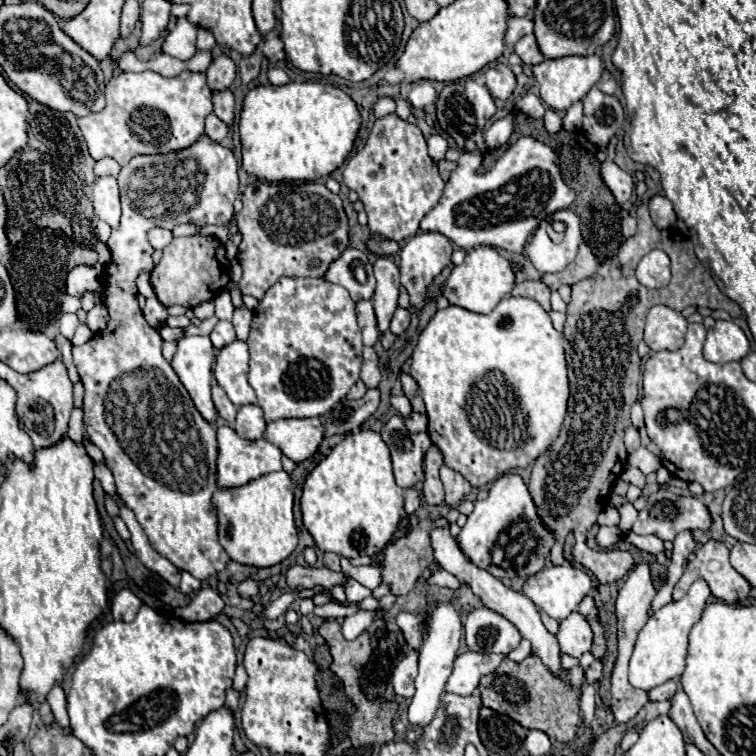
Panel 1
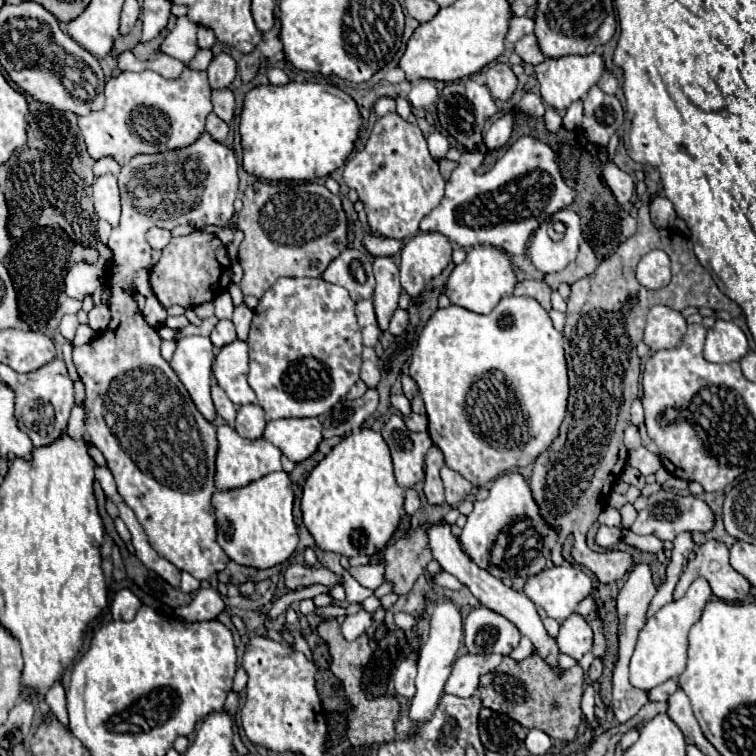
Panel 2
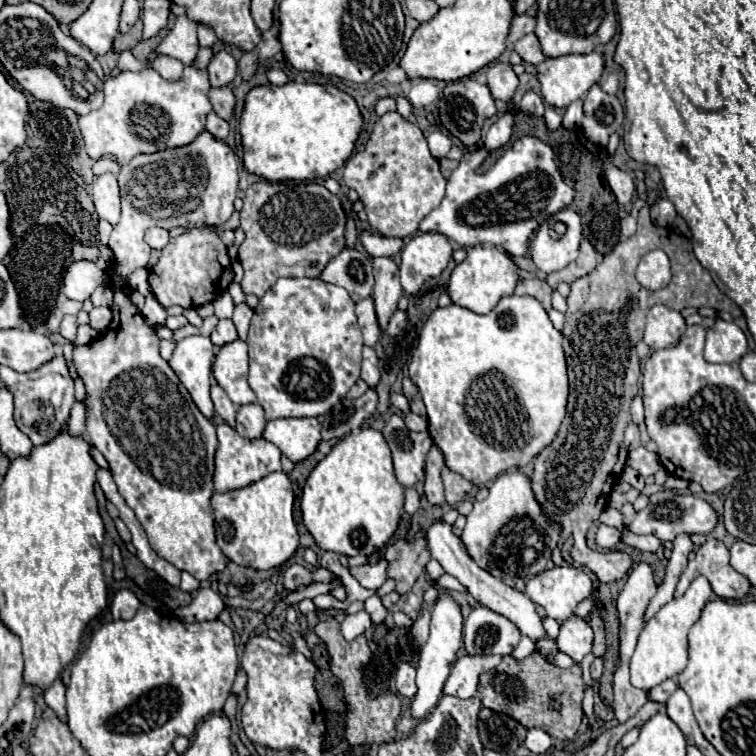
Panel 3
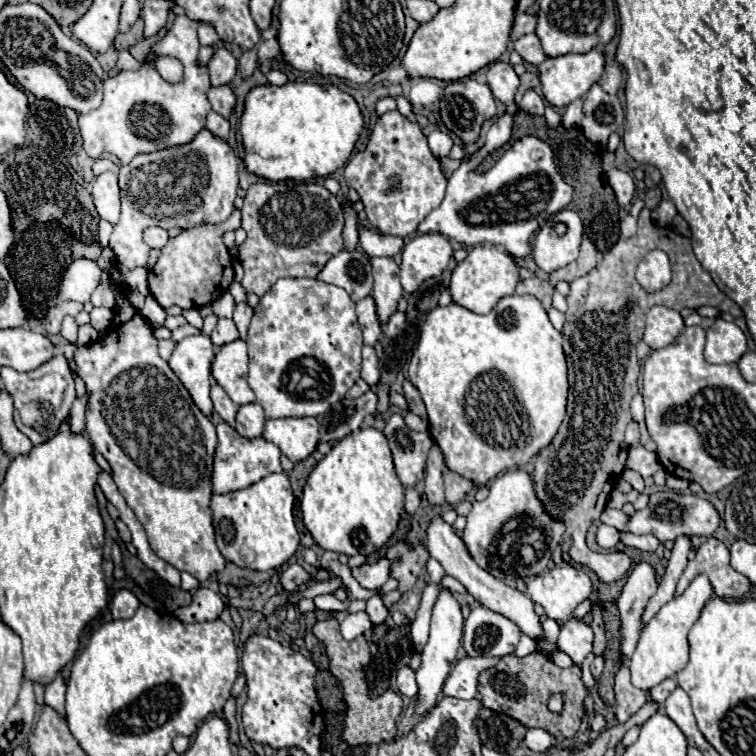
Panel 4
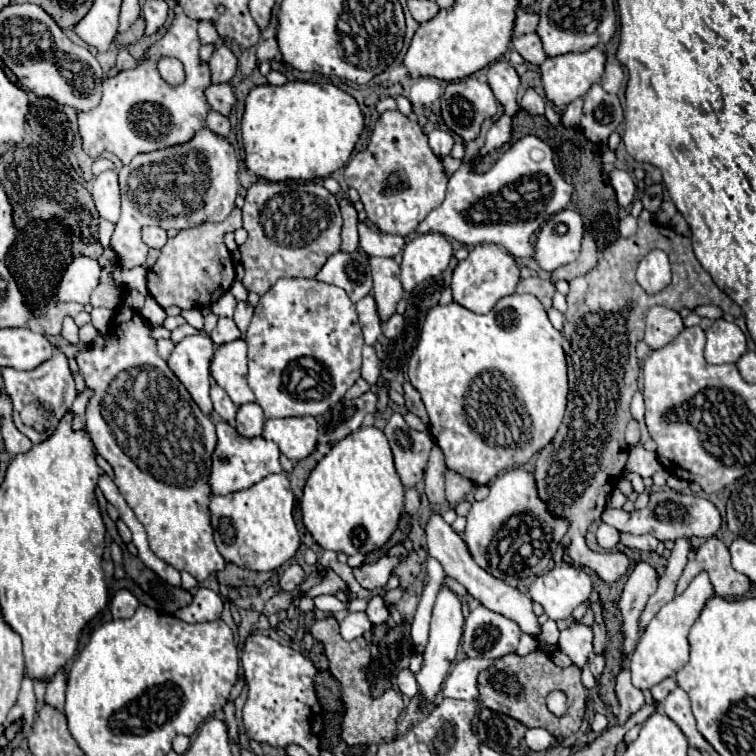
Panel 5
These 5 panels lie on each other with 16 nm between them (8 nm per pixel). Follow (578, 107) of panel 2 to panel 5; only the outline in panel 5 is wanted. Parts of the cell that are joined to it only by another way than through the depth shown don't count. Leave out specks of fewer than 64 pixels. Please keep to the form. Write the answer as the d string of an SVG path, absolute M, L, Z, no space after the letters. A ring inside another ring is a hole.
M576 98L574 102L570 102L562 114L562 124L568 124L570 126L578 126L580 122L580 116L582 116L582 98Z

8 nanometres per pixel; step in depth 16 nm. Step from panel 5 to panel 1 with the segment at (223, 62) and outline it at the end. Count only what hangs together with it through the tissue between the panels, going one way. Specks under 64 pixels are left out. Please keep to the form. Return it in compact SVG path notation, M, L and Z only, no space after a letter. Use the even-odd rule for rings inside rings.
M218 54L212 64L206 70L208 76L208 84L212 90L224 90L232 84L234 76L236 76L236 64L230 56L226 54Z

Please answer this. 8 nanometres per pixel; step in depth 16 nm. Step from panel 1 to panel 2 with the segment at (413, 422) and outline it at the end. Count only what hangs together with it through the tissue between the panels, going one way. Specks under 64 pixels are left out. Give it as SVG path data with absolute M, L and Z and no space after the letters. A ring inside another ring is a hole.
M413 412L408 414L408 416L404 416L404 422L406 422L406 426L410 428L410 432L426 430L426 426L428 426L428 419L426 415L420 415Z

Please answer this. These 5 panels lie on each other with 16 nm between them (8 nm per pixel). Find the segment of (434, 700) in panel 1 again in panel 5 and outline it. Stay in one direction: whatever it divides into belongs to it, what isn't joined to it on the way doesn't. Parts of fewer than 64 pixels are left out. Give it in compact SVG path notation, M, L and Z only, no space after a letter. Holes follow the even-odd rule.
M442 584L442 586L440 586L440 592L438 592L438 598L436 598L436 604L434 604L434 608L432 608L430 640L428 640L428 646L426 646L426 650L424 650L424 666L422 666L422 670L418 672L418 676L416 676L424 704L430 704L430 702L434 700L434 696L440 692L440 684L442 684L446 672L450 670L450 664L452 664L452 660L456 658L456 652L458 652L458 646L460 646L462 624L464 624L462 602L458 600L456 592L454 592L450 586Z

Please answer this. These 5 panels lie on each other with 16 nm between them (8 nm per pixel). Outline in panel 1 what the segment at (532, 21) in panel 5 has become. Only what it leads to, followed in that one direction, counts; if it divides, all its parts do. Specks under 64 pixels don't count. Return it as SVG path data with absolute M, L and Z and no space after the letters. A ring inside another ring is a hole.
M510 18L510 22L508 22L508 32L506 32L506 42L508 44L516 44L522 36L526 36L526 34L532 34L532 30L534 30L534 22L530 20L530 18Z

